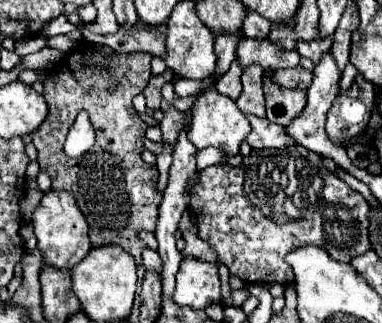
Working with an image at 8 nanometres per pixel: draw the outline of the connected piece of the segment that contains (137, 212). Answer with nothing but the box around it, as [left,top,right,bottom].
[32,49,162,265]

